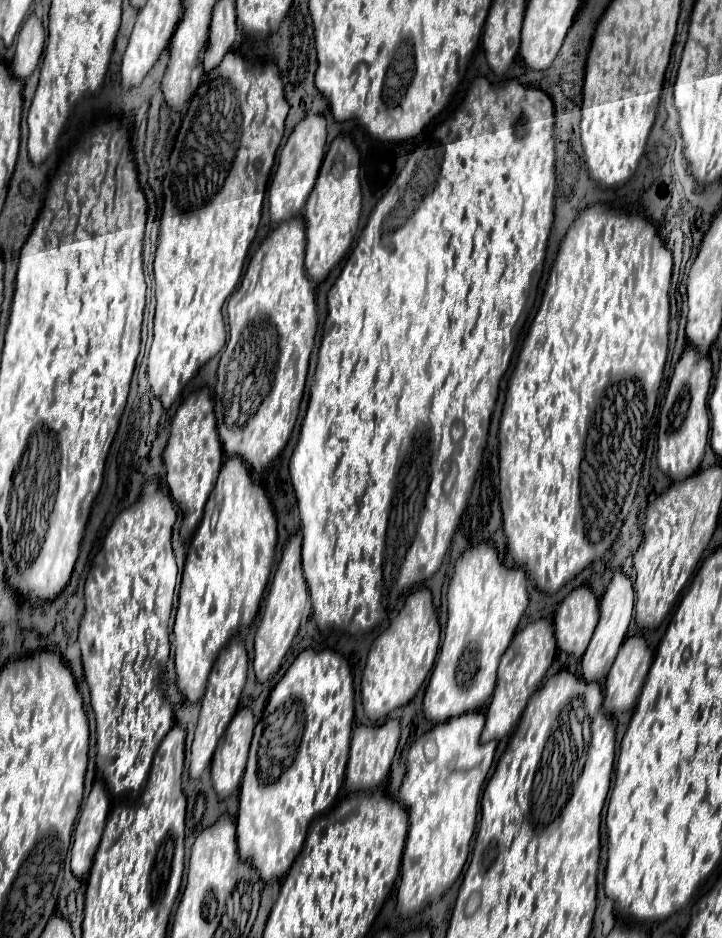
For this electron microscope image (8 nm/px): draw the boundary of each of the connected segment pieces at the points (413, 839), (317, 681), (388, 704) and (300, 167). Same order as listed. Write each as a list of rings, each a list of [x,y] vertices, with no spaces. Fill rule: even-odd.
[[[480,711],[468,712],[462,714],[460,718],[452,718],[444,724],[438,724],[434,730],[426,732],[410,746],[408,768],[404,782],[400,786],[400,802],[408,810],[408,820],[410,820],[406,848],[402,856],[402,876],[398,886],[398,910],[402,916],[416,914],[432,900],[438,900],[456,882],[456,878],[460,876],[466,864],[470,840],[476,828],[480,792],[497,748],[496,741],[480,743],[480,732],[484,725],[485,714]]]
[[[304,650],[270,692],[262,720],[250,746],[246,772],[240,784],[240,808],[236,816],[236,842],[242,860],[250,860],[262,880],[284,878],[300,854],[310,820],[335,802],[344,780],[354,718],[354,688],[350,665],[340,654]]]
[[[426,588],[416,590],[406,598],[402,610],[390,622],[390,626],[370,646],[366,668],[362,674],[362,706],[364,714],[372,722],[384,718],[388,712],[408,704],[414,698],[434,666],[438,644],[440,626],[436,610],[432,606],[432,594]]]
[[[308,114],[304,120],[296,124],[292,134],[288,136],[288,142],[280,152],[280,162],[272,176],[268,192],[270,218],[276,224],[298,216],[298,212],[304,208],[304,202],[314,188],[320,164],[324,160],[324,146],[326,146],[326,120],[322,114]]]

